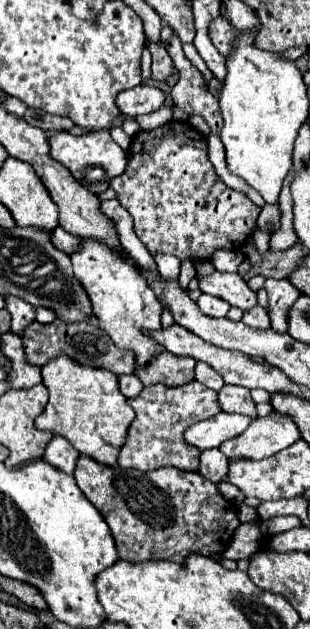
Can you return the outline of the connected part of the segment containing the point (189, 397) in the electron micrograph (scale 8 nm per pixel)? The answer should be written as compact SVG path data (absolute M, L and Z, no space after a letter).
M193 380L178 388L164 388L164 384L146 386L140 396L128 400L134 408L136 418L128 430L128 440L120 448L118 464L122 468L136 468L142 472L150 472L162 466L174 466L178 470L196 470L200 452L190 448L190 444L182 444L182 432L200 422L216 416L220 412L218 394Z

